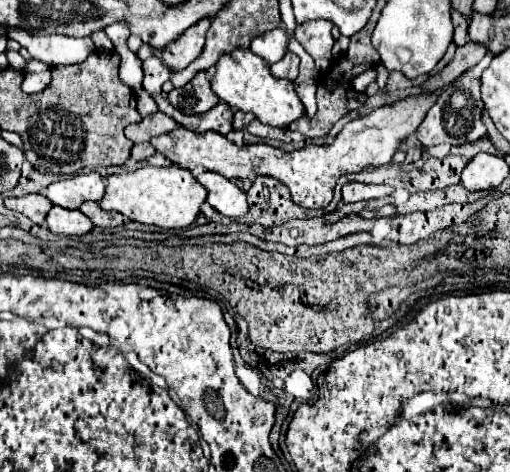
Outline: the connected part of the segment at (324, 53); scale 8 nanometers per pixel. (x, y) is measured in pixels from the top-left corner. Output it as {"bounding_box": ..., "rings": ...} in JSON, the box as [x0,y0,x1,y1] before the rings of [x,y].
{"bounding_box":[295,20,335,74],"rings":[[[313,20],[295,28],[297,42],[313,56],[319,74],[325,74],[333,64],[331,46],[335,40],[331,38],[331,28],[333,24],[327,20]]]}

